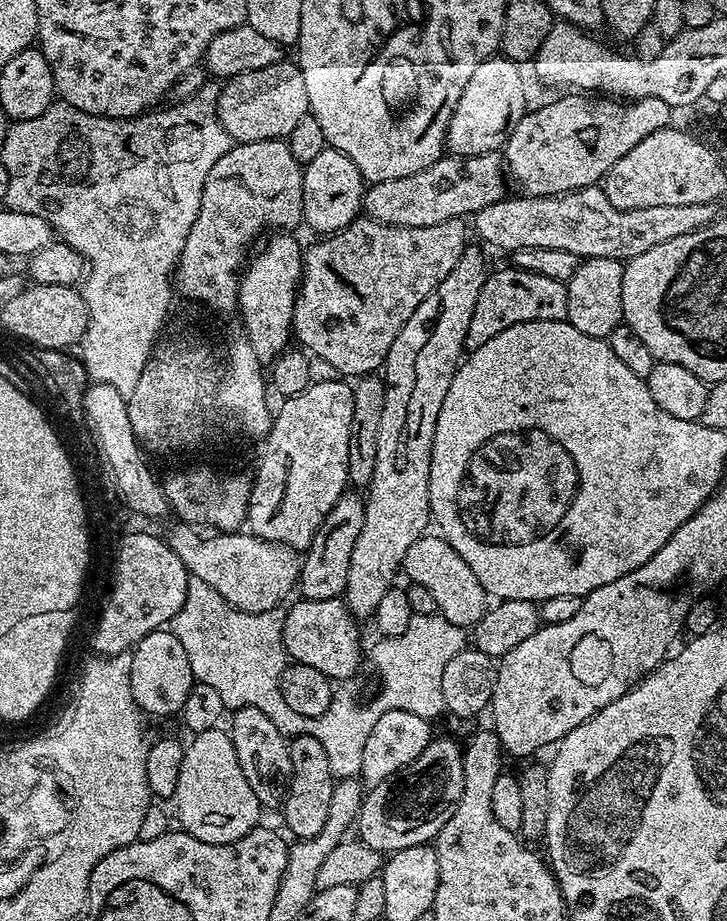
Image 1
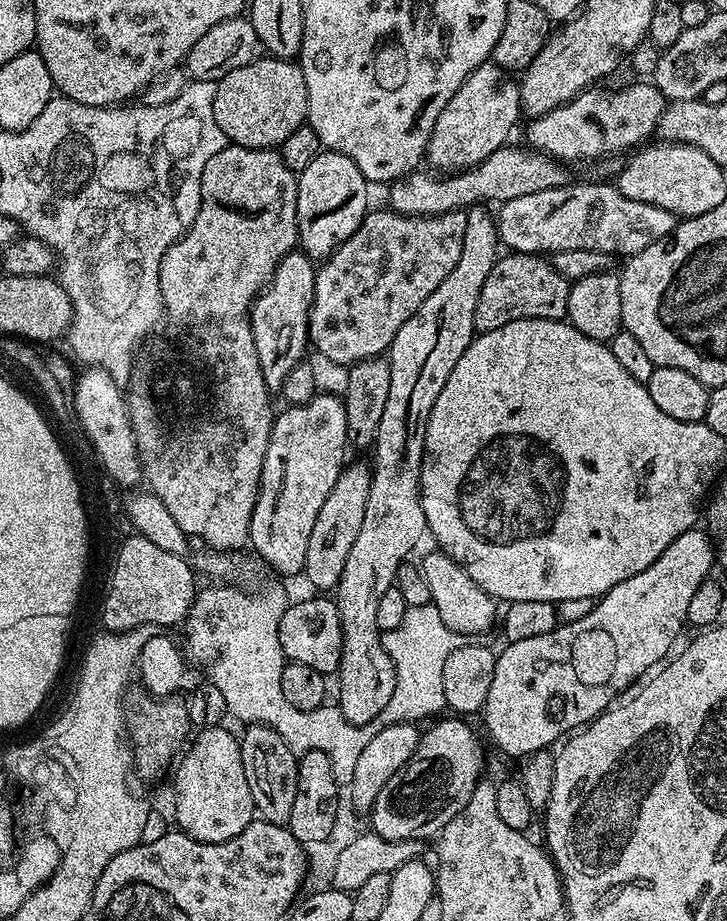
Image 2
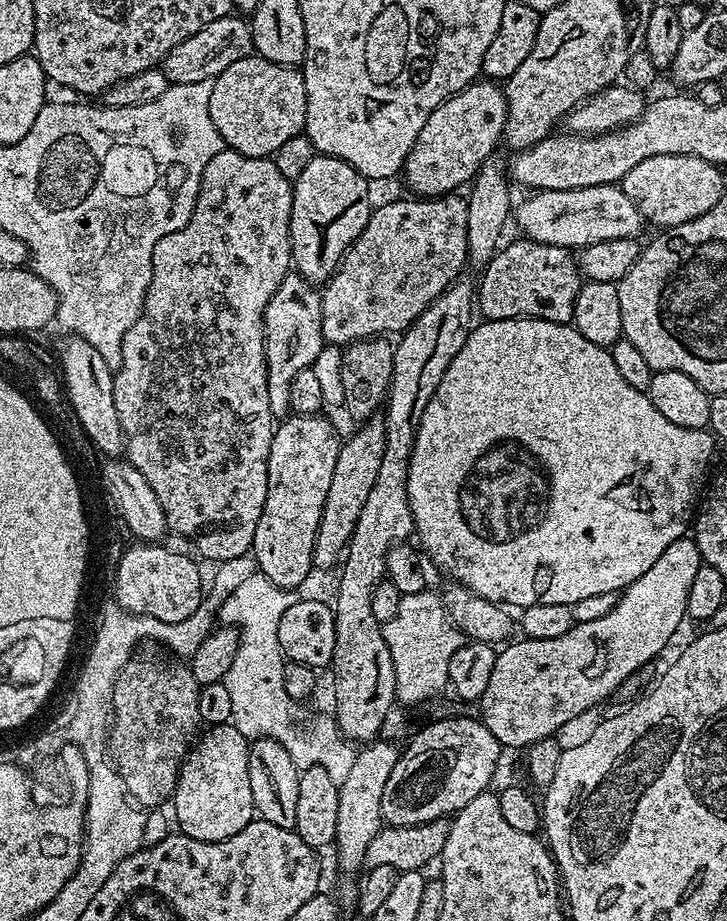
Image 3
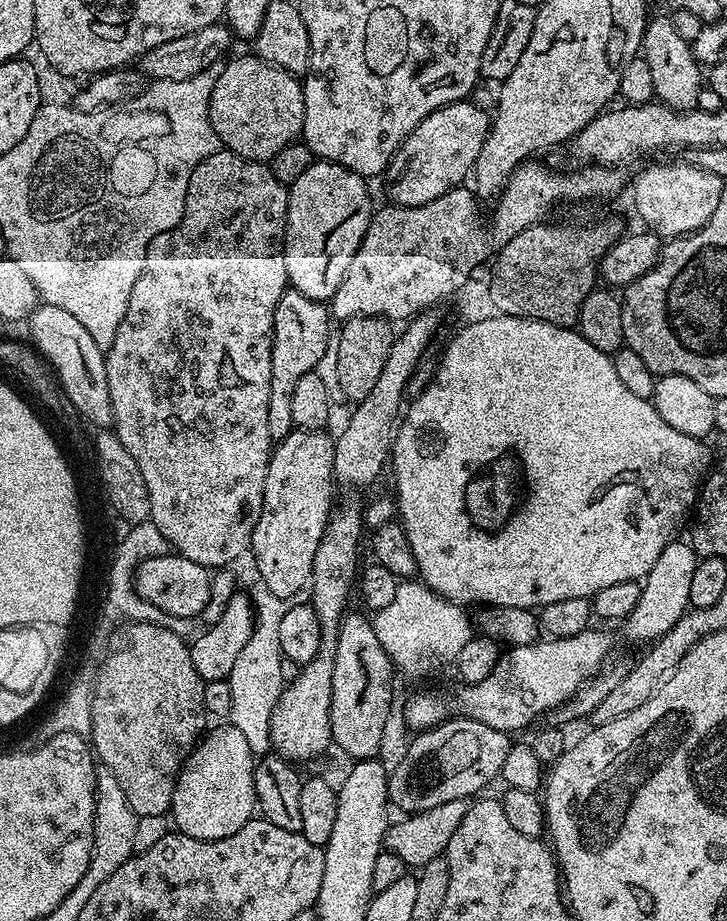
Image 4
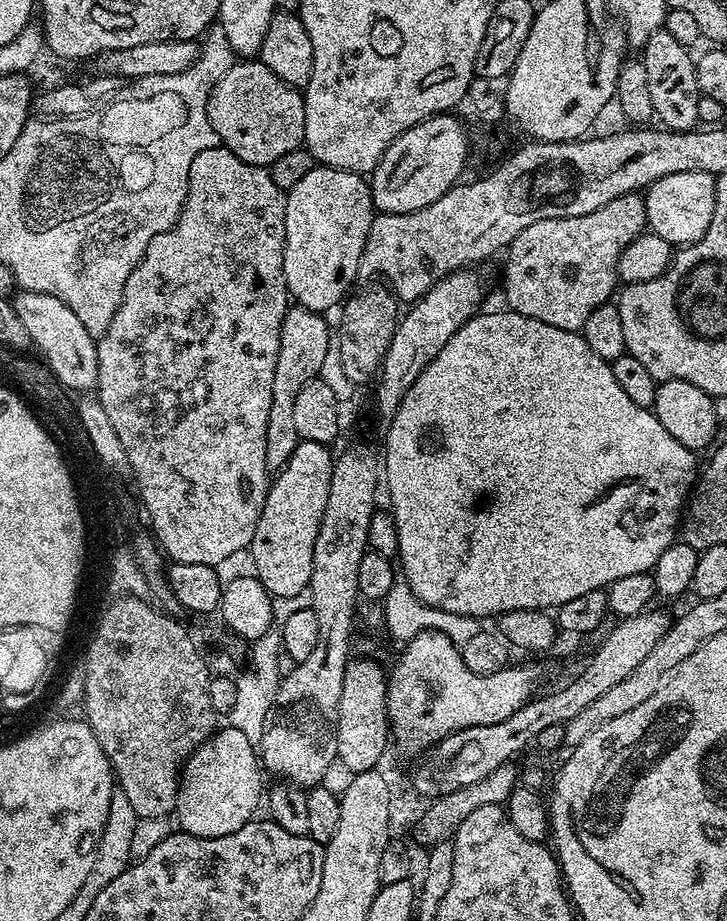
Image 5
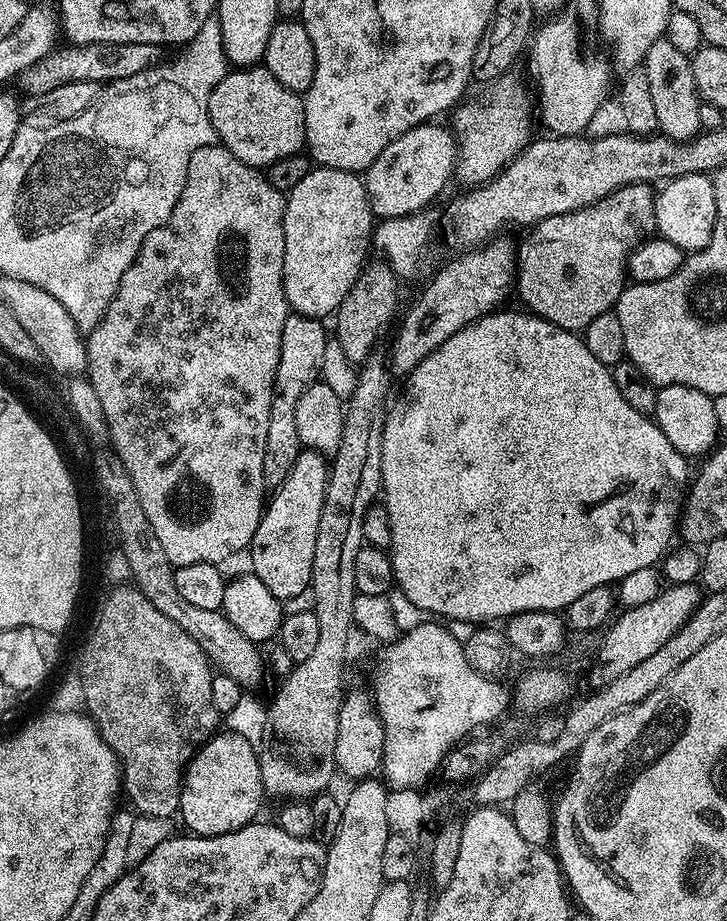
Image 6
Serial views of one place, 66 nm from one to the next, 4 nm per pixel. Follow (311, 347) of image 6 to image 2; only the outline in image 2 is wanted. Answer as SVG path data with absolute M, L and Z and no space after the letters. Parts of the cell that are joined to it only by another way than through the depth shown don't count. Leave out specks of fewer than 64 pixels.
M302 250L287 252L252 304L254 346L258 350L258 366L262 366L262 378L269 393L279 393L286 374L301 364L309 351L308 315L312 309L315 281L314 262Z

